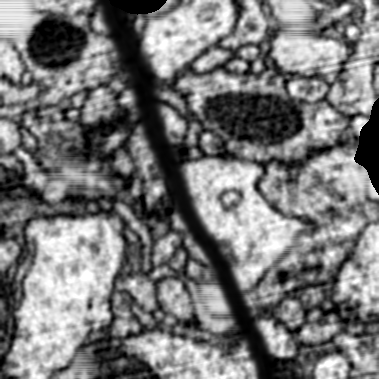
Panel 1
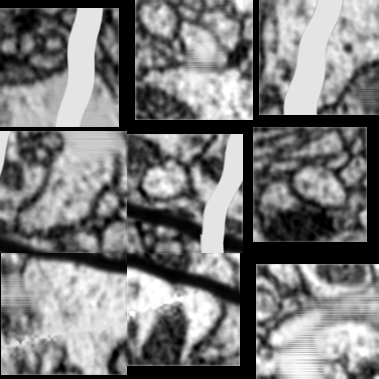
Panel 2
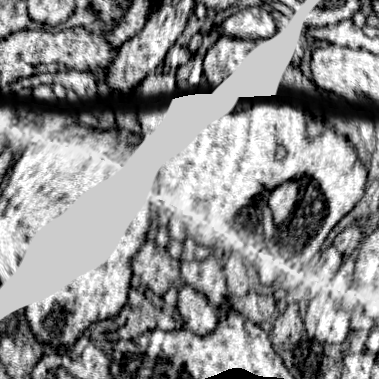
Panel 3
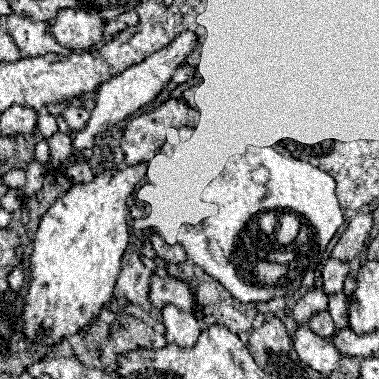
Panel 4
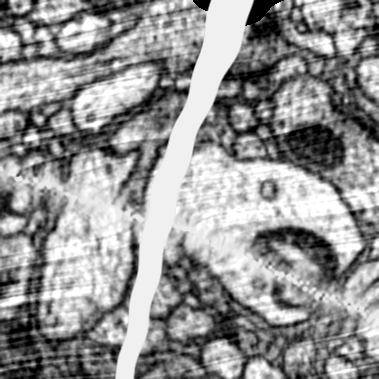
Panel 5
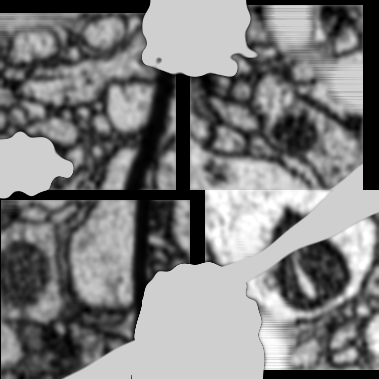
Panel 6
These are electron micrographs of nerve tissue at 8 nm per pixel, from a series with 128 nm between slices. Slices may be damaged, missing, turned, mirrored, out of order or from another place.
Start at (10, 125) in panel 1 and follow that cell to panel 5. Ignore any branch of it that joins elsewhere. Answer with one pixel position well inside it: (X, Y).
(10, 127)

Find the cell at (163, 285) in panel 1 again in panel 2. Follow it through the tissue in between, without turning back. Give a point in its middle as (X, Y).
(201, 44)

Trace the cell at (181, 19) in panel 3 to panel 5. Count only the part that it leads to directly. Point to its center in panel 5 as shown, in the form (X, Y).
(101, 101)

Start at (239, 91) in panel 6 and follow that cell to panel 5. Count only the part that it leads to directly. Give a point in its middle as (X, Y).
(263, 109)

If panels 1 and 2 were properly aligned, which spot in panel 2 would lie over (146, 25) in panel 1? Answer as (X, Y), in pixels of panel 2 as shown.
(51, 160)

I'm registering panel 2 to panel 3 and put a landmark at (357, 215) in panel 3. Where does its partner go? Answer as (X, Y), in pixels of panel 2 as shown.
(231, 336)

